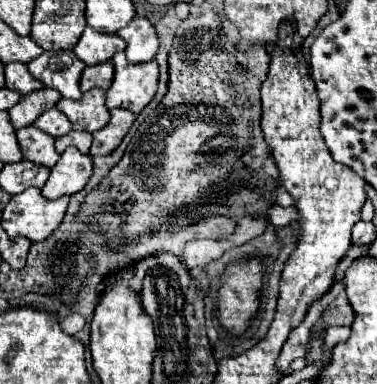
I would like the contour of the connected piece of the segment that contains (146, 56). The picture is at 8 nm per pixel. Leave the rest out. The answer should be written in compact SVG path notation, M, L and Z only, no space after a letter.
M134 18L126 28L118 32L120 38L126 42L126 58L132 64L150 62L158 50L158 38L154 26L146 18Z

